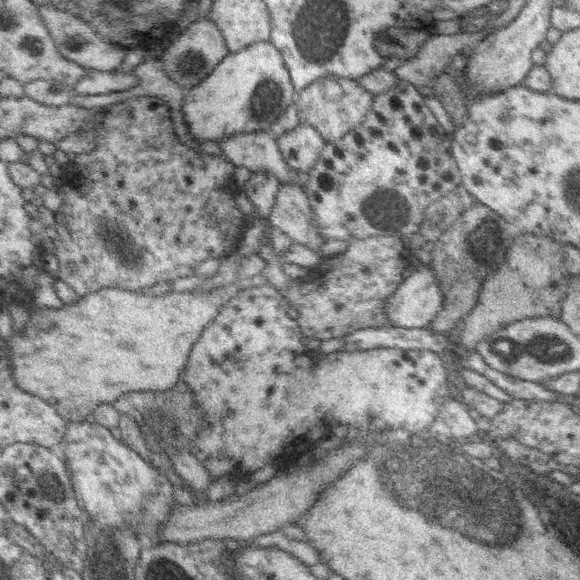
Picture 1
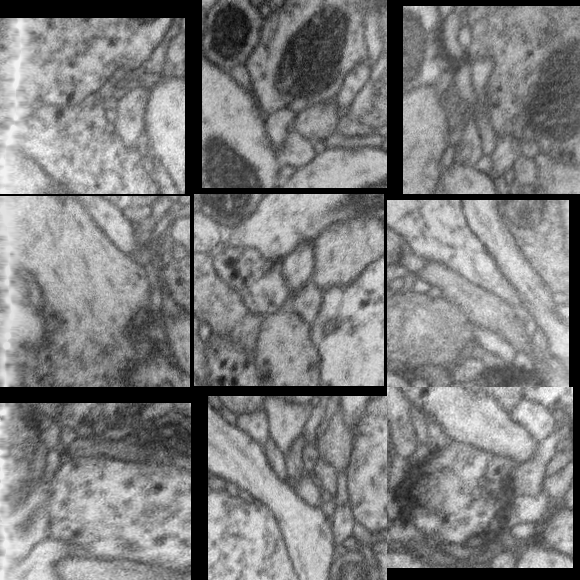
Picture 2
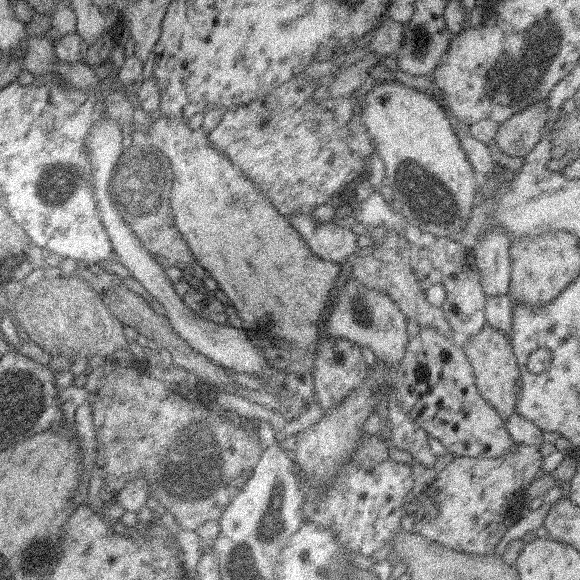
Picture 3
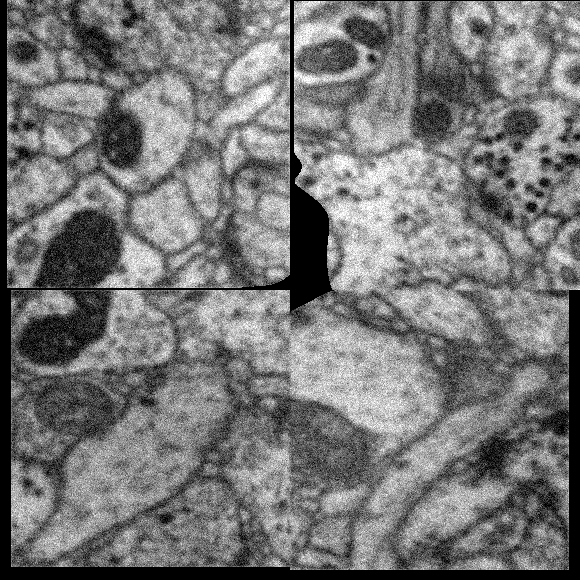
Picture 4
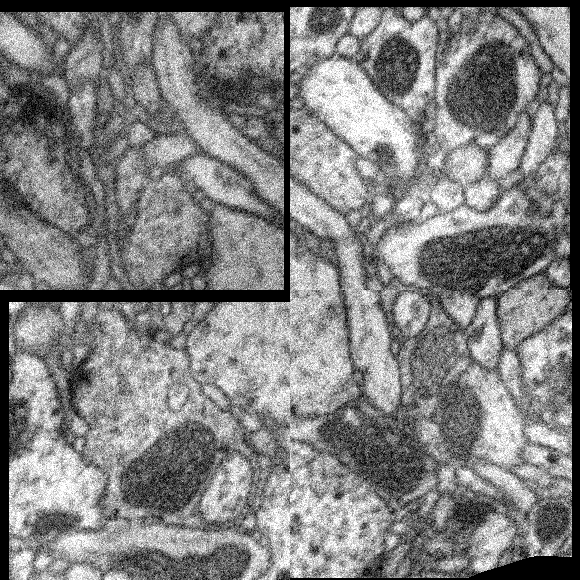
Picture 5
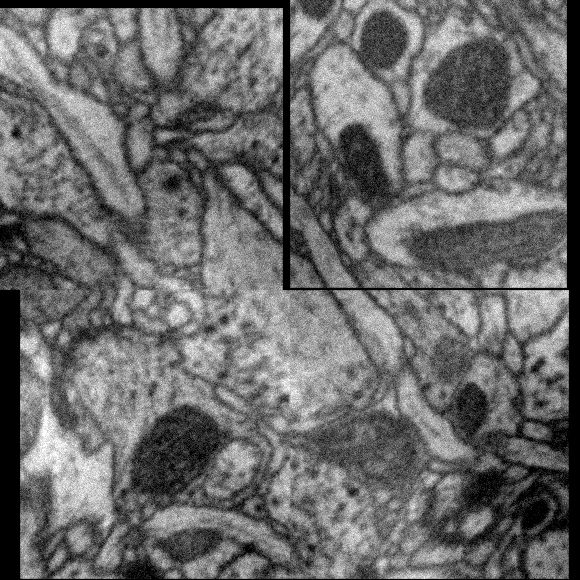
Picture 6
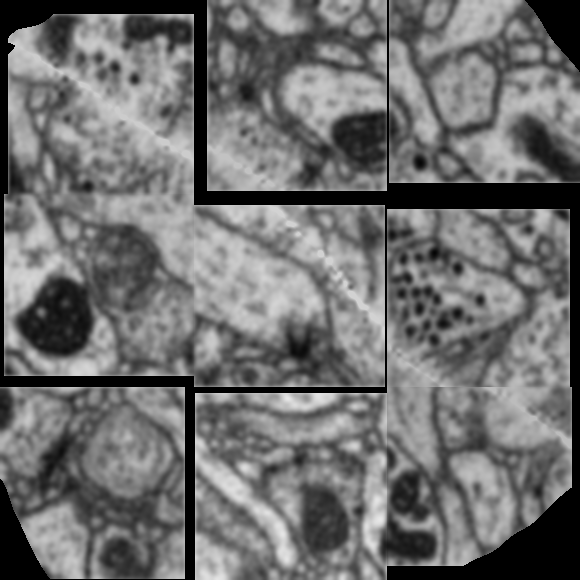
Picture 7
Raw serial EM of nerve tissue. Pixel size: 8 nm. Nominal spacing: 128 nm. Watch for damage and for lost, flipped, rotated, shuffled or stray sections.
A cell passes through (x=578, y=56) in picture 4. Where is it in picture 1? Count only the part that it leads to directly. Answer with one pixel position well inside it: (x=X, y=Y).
(x=293, y=214)

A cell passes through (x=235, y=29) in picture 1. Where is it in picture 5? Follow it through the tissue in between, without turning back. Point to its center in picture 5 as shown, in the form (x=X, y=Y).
(x=535, y=299)

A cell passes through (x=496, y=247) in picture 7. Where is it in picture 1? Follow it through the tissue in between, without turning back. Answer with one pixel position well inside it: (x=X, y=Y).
(x=331, y=105)

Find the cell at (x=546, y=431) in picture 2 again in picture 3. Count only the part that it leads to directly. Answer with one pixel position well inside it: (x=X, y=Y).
(x=523, y=431)

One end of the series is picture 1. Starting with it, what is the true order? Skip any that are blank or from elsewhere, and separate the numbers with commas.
1, 4, 7, 3, 2, 6, 5

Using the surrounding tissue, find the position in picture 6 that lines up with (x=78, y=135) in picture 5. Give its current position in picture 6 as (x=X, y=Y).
(x=65, y=127)

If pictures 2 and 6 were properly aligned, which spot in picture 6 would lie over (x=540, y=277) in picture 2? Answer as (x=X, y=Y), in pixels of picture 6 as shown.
(x=165, y=251)

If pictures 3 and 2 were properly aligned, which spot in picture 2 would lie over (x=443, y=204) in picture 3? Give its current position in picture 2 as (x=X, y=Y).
(x=248, y=204)

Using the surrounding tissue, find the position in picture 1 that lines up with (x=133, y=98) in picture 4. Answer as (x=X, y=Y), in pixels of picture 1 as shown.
(x=228, y=140)

